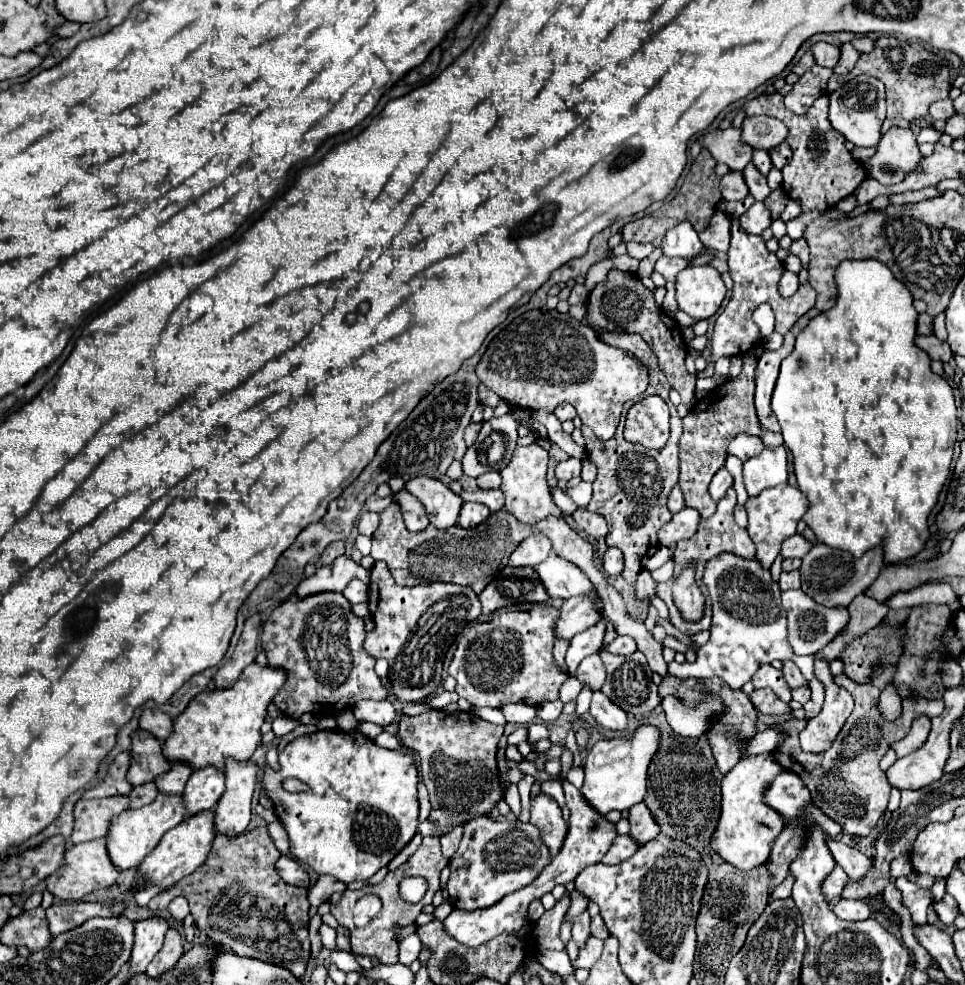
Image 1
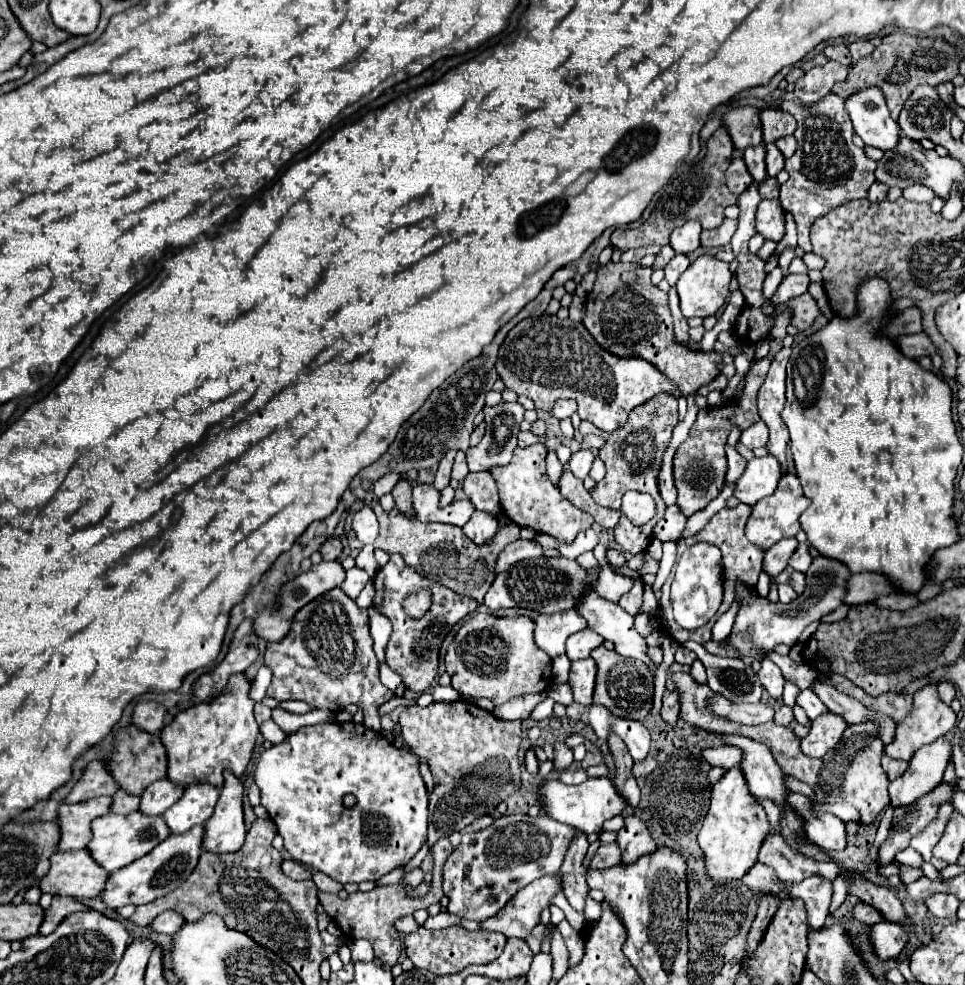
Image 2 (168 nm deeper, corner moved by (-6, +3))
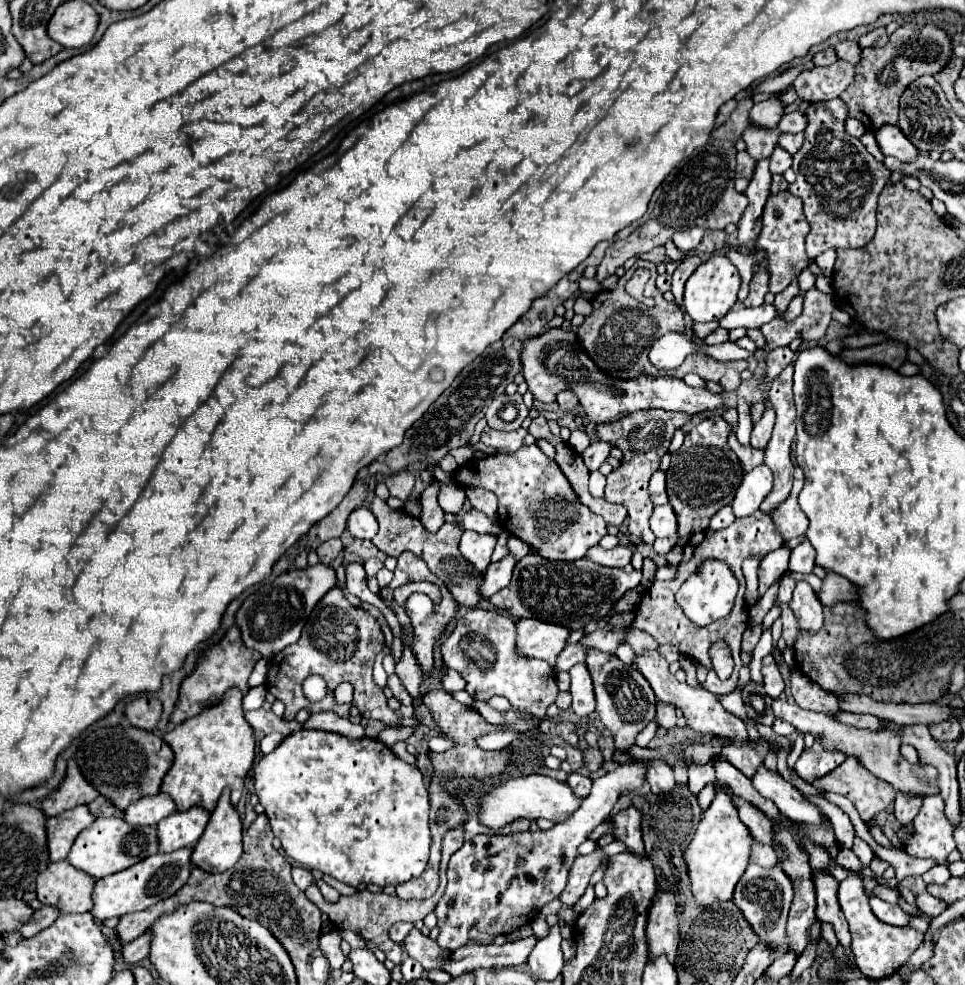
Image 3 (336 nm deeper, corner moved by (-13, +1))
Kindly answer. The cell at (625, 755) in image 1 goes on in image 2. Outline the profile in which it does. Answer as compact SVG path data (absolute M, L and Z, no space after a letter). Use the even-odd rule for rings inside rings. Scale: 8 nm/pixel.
M559 778L556 780L546 780L540 788L538 794L544 802L544 810L550 818L564 822L568 826L574 826L578 830L582 830L584 834L592 834L596 830L602 828L602 824L618 814L622 814L622 810L628 806L628 802L622 798L622 794L618 794L612 778L590 778L586 782L579 785L566 785Z

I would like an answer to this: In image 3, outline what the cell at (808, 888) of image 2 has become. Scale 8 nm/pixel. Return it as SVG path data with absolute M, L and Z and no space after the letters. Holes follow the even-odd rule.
M749 864L741 880L737 882L737 888L733 894L733 902L741 910L747 924L753 928L759 940L773 950L788 949L789 939L786 935L786 924L791 898L793 898L793 886L791 886L791 880L785 876L785 872L779 866L761 868L757 864Z

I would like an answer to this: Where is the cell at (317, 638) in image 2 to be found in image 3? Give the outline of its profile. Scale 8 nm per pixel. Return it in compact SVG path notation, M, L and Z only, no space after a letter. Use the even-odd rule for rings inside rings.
M339 586L331 588L323 596L323 600L313 608L299 642L291 644L289 648L281 650L277 656L269 660L267 690L285 704L283 720L293 720L299 710L309 710L311 714L335 712L343 718L349 718L351 704L337 704L333 698L333 690L341 682L349 682L355 690L353 704L359 708L363 718L375 718L387 724L401 722L397 714L387 706L387 698L383 690L373 682L373 662L375 656L383 650L383 640L385 636L377 620L365 610L351 606ZM309 674L319 674L327 682L327 696L319 702L309 702L301 690L301 684ZM373 690L381 690L381 692L373 692ZM373 694L379 694L379 698L373 700Z

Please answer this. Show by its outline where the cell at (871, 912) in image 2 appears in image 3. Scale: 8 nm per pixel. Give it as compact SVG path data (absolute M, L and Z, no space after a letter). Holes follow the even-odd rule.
M871 898L871 910L873 914L885 922L885 924L891 924L891 926L907 926L909 924L909 916L899 908L899 906L893 906L893 904L887 904L879 898Z

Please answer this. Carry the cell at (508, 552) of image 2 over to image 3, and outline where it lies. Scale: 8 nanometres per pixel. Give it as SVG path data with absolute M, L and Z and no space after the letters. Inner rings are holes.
M509 554L509 556L505 556L503 560L495 562L495 564L489 564L489 568L487 568L487 570L485 570L485 574L483 574L481 588L479 588L479 592L481 592L481 598L483 598L483 600L487 600L489 596L493 596L495 592L503 590L503 588L509 584L513 566L515 566L515 560L513 560L513 556L511 556L511 554Z

